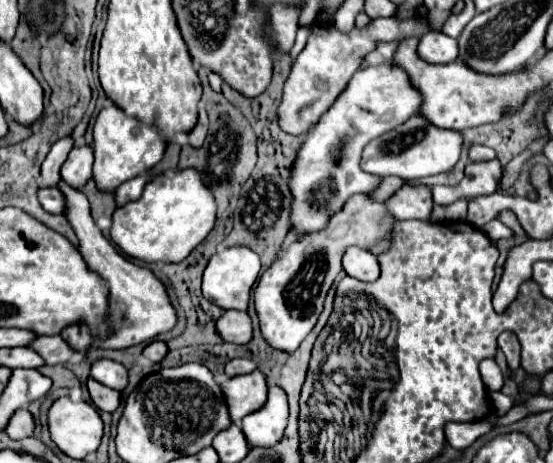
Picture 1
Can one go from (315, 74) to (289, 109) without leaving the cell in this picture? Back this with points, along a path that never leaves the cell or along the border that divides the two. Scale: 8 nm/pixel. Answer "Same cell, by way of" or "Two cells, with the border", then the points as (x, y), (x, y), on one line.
Same cell, by way of (297, 86)

